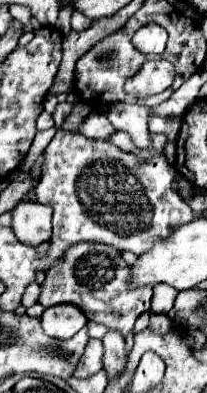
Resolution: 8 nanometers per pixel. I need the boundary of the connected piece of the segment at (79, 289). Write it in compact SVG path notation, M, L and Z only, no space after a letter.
M76 243L64 251L64 259L46 271L44 283L40 285L40 303L52 307L58 303L78 305L84 315L92 321L104 323L110 329L118 329L128 335L134 327L136 317L150 309L152 287L130 287L132 267L122 259L122 251L106 247L102 243Z

